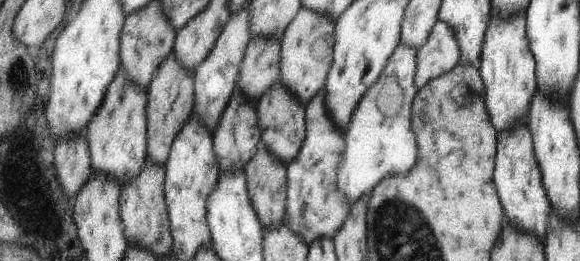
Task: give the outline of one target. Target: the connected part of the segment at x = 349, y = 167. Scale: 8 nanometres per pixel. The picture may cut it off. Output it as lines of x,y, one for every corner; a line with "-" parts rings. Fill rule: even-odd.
400,44
385,64
381,76
363,94
345,132
346,154
338,172
339,190
347,194
350,204
368,198
373,188
387,176
405,176
417,158
415,134
411,132
414,98
418,94
414,78
417,76
418,51
415,46

